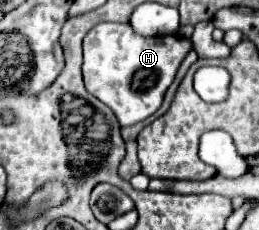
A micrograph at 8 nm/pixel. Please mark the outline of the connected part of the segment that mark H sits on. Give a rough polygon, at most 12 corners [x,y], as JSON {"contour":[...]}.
{"contour":[[97,24],[83,40],[85,88],[121,126],[161,106],[191,48]]}

